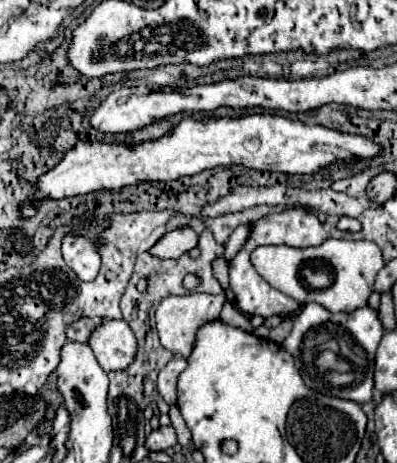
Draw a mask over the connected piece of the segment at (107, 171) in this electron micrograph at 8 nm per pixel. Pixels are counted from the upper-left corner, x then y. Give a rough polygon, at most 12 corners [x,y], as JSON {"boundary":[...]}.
{"boundary":[[271,114],[181,120],[139,144],[77,142],[37,202],[215,166],[313,174],[381,152]]}

